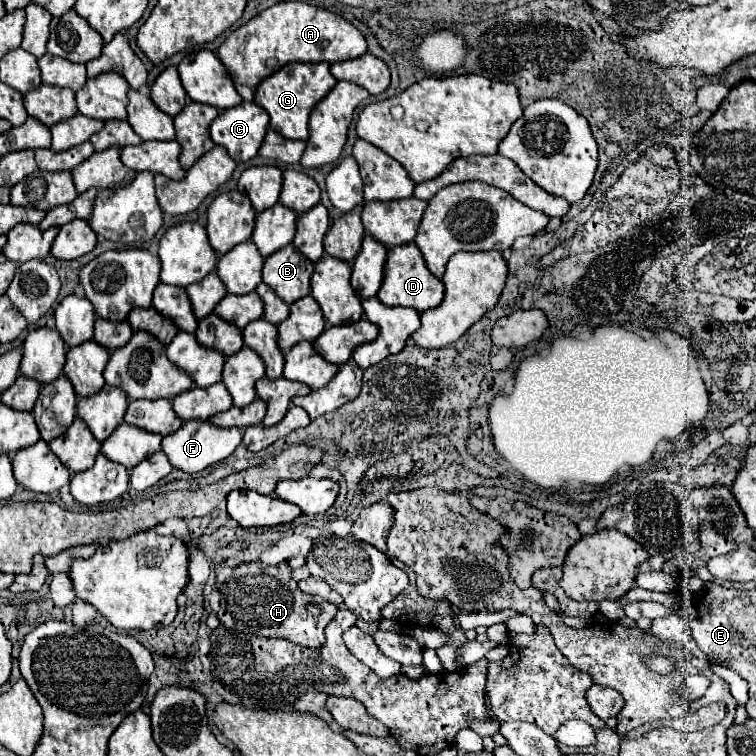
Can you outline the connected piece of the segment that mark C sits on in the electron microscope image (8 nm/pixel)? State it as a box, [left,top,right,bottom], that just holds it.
[210,101,270,159]

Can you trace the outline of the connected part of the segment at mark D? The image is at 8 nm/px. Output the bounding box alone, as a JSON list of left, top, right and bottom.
[376,243,444,313]

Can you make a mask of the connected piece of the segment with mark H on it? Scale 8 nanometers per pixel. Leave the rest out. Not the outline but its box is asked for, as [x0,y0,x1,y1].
[220,561,338,649]

